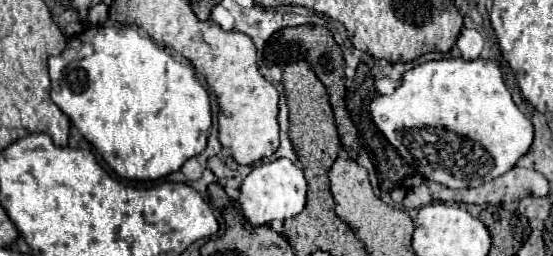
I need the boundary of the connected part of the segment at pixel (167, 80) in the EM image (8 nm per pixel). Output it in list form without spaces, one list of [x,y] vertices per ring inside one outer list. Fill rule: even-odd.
[[[99,26],[83,30],[69,38],[59,56],[49,58],[49,74],[51,100],[69,116],[81,136],[103,156],[119,178],[157,180],[169,176],[207,146],[211,128],[211,102],[207,90],[195,78],[193,68],[167,54],[137,28]]]

